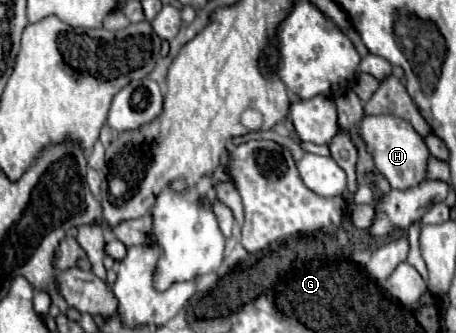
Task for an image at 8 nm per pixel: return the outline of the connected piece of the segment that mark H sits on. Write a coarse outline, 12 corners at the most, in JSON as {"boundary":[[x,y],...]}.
{"boundary":[[364,116],[358,136],[390,188],[426,180],[430,150],[398,116]]}

